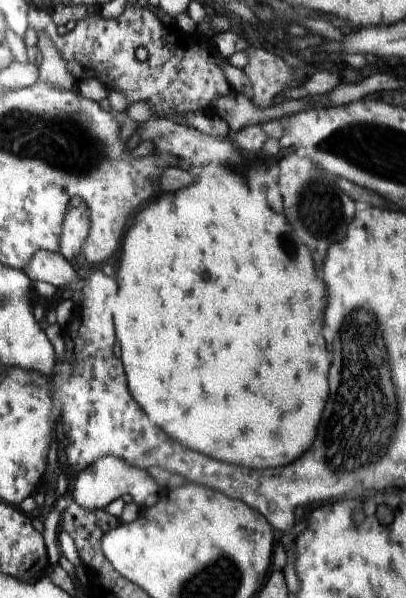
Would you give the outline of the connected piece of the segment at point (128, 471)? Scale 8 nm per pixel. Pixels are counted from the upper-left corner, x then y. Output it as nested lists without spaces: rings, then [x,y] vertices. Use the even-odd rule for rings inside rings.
[[[114,456],[101,457],[97,462],[89,465],[89,468],[82,470],[75,482],[74,489],[70,493],[73,499],[83,510],[98,511],[107,510],[110,502],[121,498],[124,495],[131,495],[137,506],[147,506],[151,508],[159,498],[161,489],[147,475],[146,470],[141,470],[125,464],[124,460]]]

